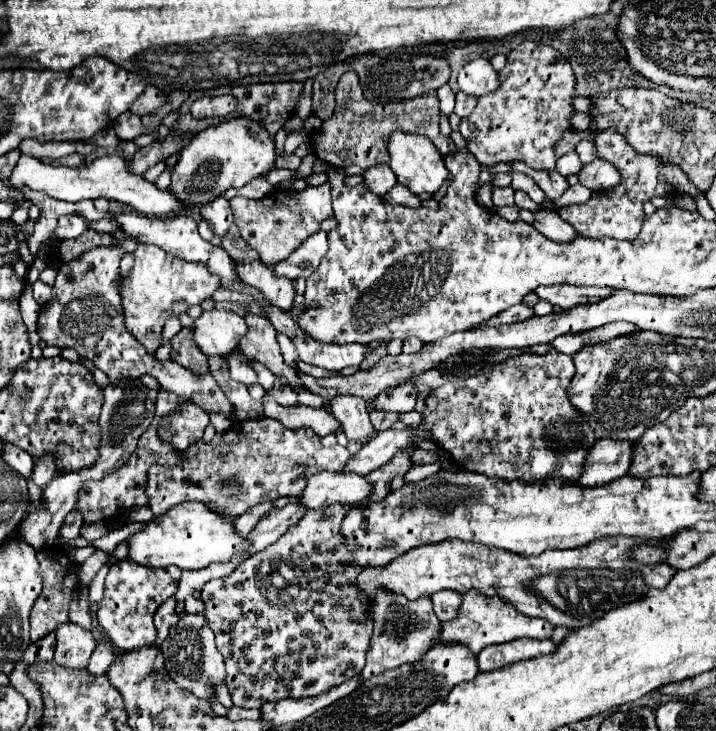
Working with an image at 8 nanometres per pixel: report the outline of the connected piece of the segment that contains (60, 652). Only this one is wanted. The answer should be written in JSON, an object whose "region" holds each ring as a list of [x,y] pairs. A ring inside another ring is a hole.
{"region":[[[72,622],[56,628],[56,664],[66,668],[86,668],[94,648],[96,640],[90,630],[84,630]]]}

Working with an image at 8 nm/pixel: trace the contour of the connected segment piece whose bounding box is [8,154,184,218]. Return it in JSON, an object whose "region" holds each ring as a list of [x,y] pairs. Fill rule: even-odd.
{"region":[[[22,154],[12,178],[8,180],[8,184],[16,190],[28,186],[32,190],[42,190],[52,198],[58,200],[66,200],[66,202],[80,202],[84,198],[96,200],[96,198],[106,198],[106,200],[116,200],[120,204],[132,206],[134,210],[138,210],[144,216],[172,216],[172,214],[180,214],[184,210],[184,204],[170,192],[170,190],[160,190],[154,182],[146,180],[140,174],[134,174],[128,170],[128,162],[120,156],[102,156],[98,160],[94,160],[88,166],[82,168],[66,168],[66,166],[50,166],[50,164],[42,164],[38,158],[26,156]]]}

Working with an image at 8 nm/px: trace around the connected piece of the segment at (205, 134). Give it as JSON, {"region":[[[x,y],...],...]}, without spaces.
{"region":[[[246,116],[224,120],[218,126],[210,126],[198,132],[180,152],[178,164],[172,172],[170,190],[176,192],[184,204],[192,204],[192,208],[196,208],[192,216],[200,220],[198,210],[202,204],[212,202],[228,188],[242,188],[250,180],[268,174],[274,168],[276,158],[276,144],[260,122],[254,122]]]}

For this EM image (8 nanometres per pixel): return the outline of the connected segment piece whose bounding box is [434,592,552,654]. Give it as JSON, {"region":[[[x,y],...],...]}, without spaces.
{"region":[[[466,592],[458,616],[450,622],[440,622],[440,632],[434,644],[464,644],[472,654],[478,654],[484,646],[502,644],[516,638],[550,638],[550,634],[552,624],[548,624],[546,620],[524,616],[516,612],[512,604],[504,604],[504,600],[488,600],[478,592]]]}

